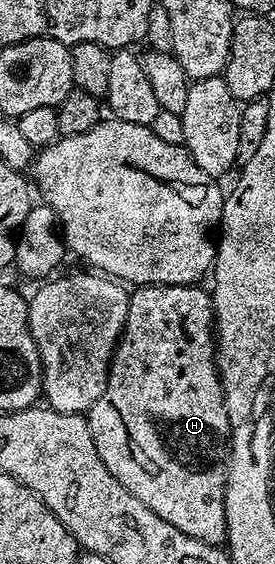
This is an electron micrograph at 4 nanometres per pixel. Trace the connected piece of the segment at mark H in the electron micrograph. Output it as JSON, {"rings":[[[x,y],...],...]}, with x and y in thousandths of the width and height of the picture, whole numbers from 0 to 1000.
{"rings":[[[524,505],[473,521],[469,551],[455,559],[447,592],[418,612],[418,626],[404,631],[404,649],[389,660],[382,693],[335,715],[309,738],[324,750],[324,764],[338,771],[338,793],[353,793],[353,807],[367,807],[367,821],[396,828],[411,849],[455,863],[556,913],[600,920],[600,927],[629,927],[644,941],[687,949],[702,956],[731,956],[749,966],[807,968],[825,956],[818,934],[818,863],[825,862],[825,812],[840,787],[840,734],[818,722],[811,681],[796,670],[796,651],[782,645],[782,599],[775,596],[775,557],[767,553],[767,521],[749,511],[702,505]]]}

